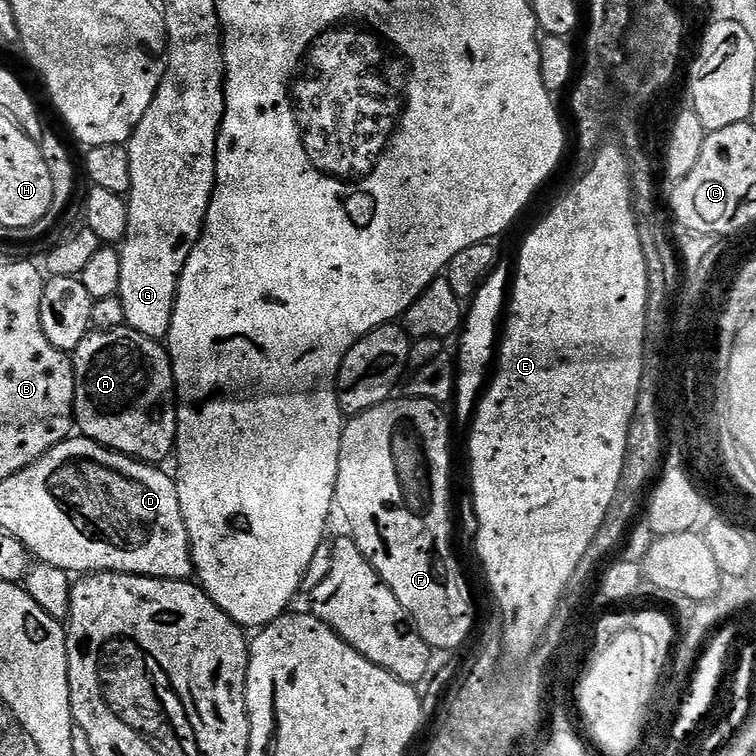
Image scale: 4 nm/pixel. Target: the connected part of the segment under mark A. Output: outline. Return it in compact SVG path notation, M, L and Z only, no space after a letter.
M127 326L109 332L92 330L77 346L72 365L76 371L74 424L79 435L124 456L143 460L145 464L159 465L164 462L160 460L173 455L176 446L176 389L172 362L163 343L138 334Z

